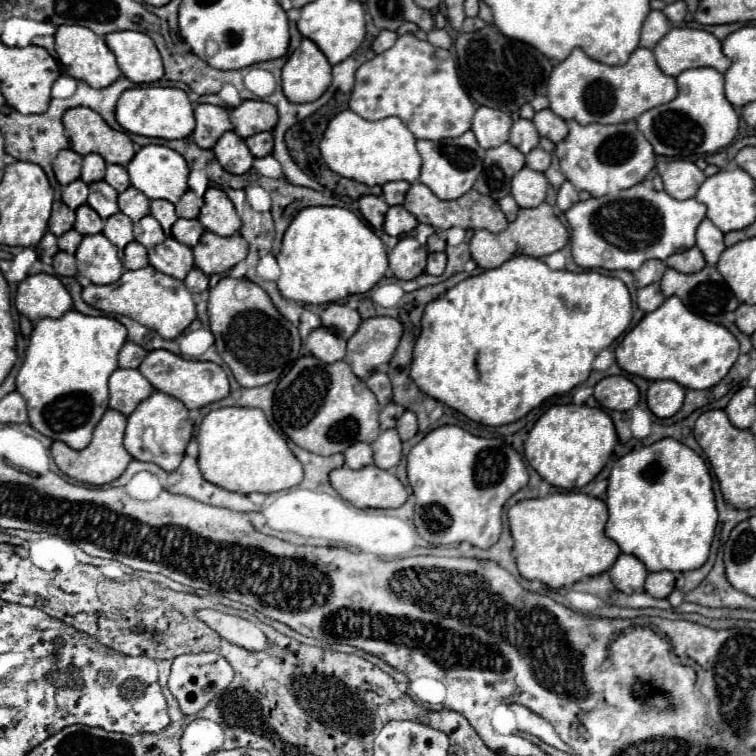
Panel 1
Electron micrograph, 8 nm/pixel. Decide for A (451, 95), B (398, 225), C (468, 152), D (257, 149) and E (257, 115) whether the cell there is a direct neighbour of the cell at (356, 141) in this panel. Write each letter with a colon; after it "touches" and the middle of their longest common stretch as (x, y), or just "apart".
A: touches (384, 118)
B: apart
C: touches (420, 158)
D: apart
E: apart

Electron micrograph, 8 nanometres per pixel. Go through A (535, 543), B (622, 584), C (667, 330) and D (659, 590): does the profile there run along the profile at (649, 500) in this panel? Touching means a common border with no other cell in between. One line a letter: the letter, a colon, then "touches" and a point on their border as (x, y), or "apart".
A: touches (604, 527)
B: touches (636, 558)
C: apart
D: touches (663, 570)

